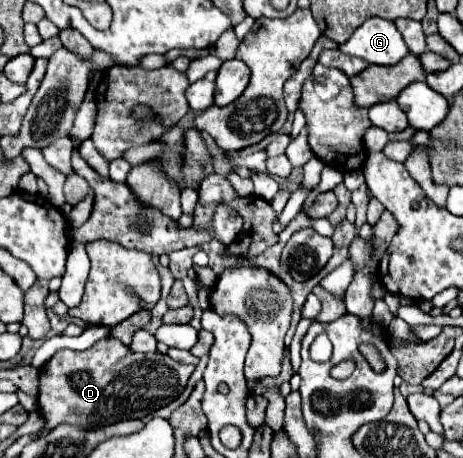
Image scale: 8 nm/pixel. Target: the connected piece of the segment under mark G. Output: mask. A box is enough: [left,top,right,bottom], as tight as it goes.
[338,17,410,65]

